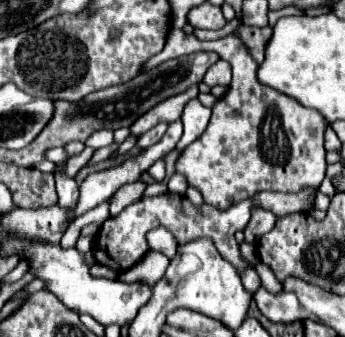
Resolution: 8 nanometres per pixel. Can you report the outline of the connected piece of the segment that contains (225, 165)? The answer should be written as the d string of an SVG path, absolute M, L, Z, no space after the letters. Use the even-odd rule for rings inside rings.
M172 28L164 50L144 64L144 72L164 60L200 50L218 52L222 60L232 62L232 82L226 96L212 108L212 118L204 134L186 146L176 160L176 172L186 176L188 186L198 188L204 202L218 210L226 210L262 190L302 192L304 188L320 188L324 178L326 120L320 112L300 106L300 102L274 88L262 86L256 80L258 64L234 34L214 42L200 42L194 34Z

